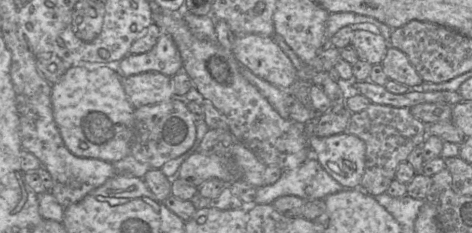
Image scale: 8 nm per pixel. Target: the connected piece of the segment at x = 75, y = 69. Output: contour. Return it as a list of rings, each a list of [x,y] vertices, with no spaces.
[[[84,64],[69,67],[61,80],[52,85],[51,105],[64,145],[75,156],[116,162],[130,154],[134,108],[127,99],[119,74],[106,65]]]

